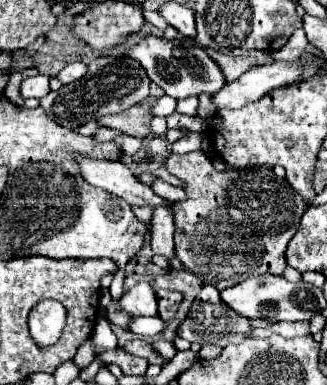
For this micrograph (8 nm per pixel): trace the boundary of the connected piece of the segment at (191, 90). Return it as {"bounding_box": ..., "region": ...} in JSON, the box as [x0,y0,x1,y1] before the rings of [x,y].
{"bounding_box":[125,34,225,100],"region":[[[147,34],[139,44],[127,48],[125,54],[145,68],[151,82],[161,86],[167,96],[173,96],[177,100],[187,96],[199,96],[201,92],[215,94],[225,84],[219,66],[207,56],[207,52],[203,52],[203,48],[199,48],[191,40],[183,40],[181,36],[175,40],[167,40],[163,36],[159,38],[155,34]]]}

